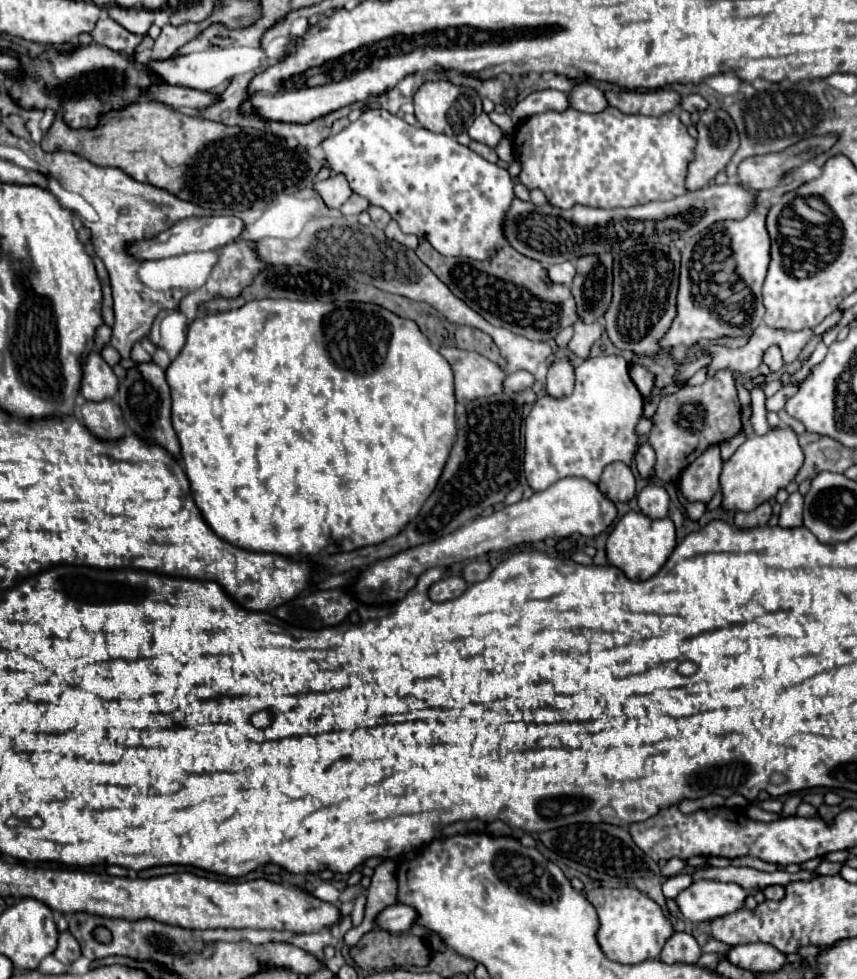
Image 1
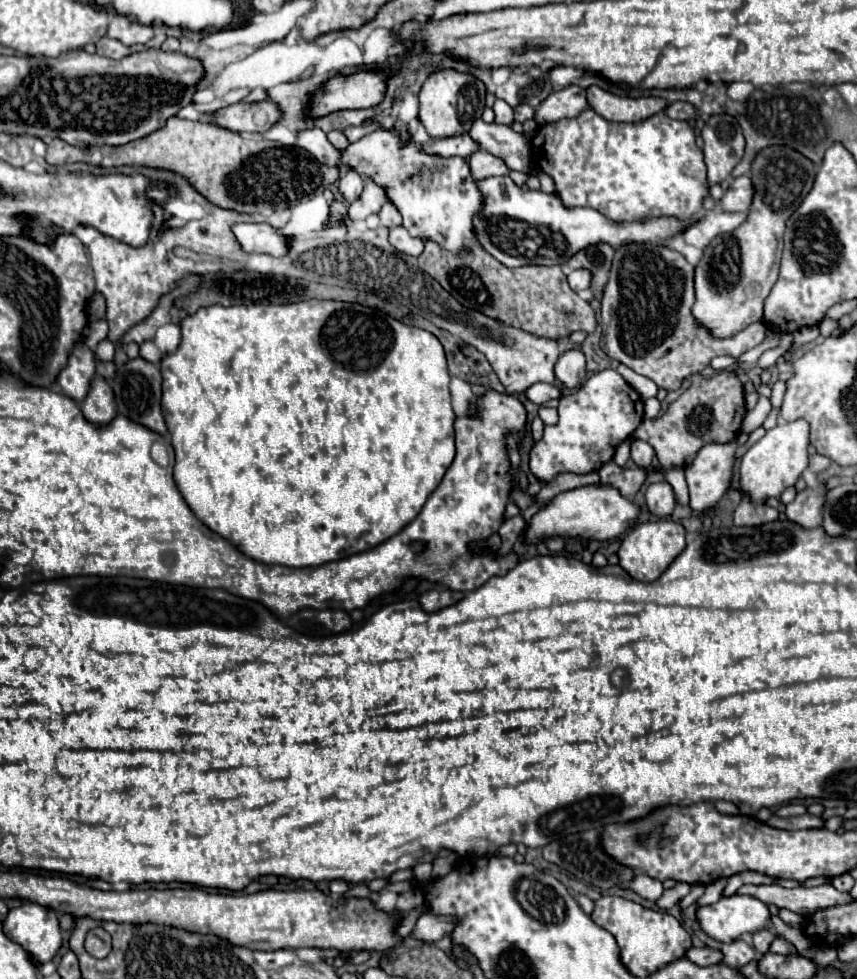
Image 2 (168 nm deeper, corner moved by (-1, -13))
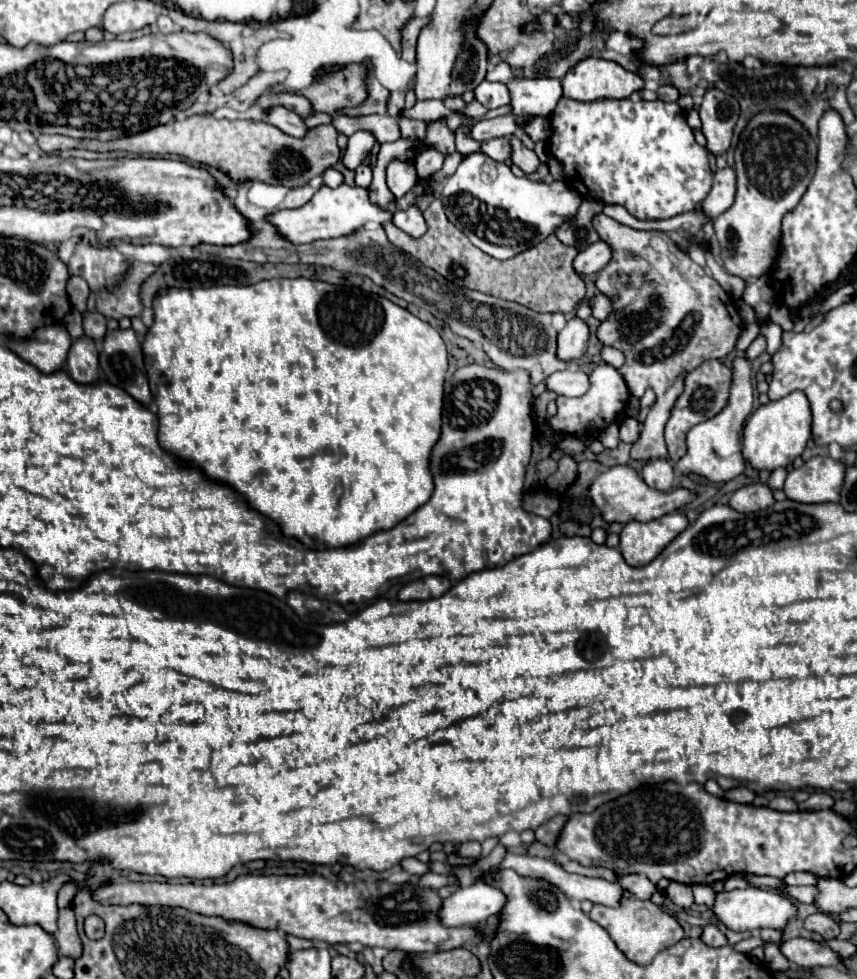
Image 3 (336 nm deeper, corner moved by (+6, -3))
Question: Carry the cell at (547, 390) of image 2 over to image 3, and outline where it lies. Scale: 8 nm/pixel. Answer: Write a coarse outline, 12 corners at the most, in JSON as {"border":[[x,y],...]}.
{"border":[[578,368],[554,372],[546,388],[562,396],[582,396],[588,374]]}

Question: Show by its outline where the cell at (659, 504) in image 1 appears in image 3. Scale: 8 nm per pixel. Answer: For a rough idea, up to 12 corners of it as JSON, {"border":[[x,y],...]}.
{"border":[[668,460],[646,462],[642,478],[650,488],[670,492],[674,484]]}

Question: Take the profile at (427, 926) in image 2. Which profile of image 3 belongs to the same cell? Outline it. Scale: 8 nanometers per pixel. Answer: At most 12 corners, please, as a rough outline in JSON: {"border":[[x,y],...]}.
{"border":[[478,880],[442,900],[446,928],[498,914],[504,894]]}

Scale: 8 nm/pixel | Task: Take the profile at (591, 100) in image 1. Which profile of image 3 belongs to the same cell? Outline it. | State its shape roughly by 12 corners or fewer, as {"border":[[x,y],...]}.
{"border":[[508,64],[488,70],[510,88],[516,116],[550,116],[562,98],[558,78],[514,78]]}

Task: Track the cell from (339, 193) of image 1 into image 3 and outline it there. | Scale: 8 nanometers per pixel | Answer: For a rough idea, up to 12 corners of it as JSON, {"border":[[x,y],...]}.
{"border":[[372,132],[348,138],[342,164],[356,170],[374,146]]}

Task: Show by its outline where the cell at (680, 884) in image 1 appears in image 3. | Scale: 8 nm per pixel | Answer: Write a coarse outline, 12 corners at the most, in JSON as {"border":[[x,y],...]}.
{"border":[[808,872],[789,873],[787,885],[815,885],[817,877]]}

